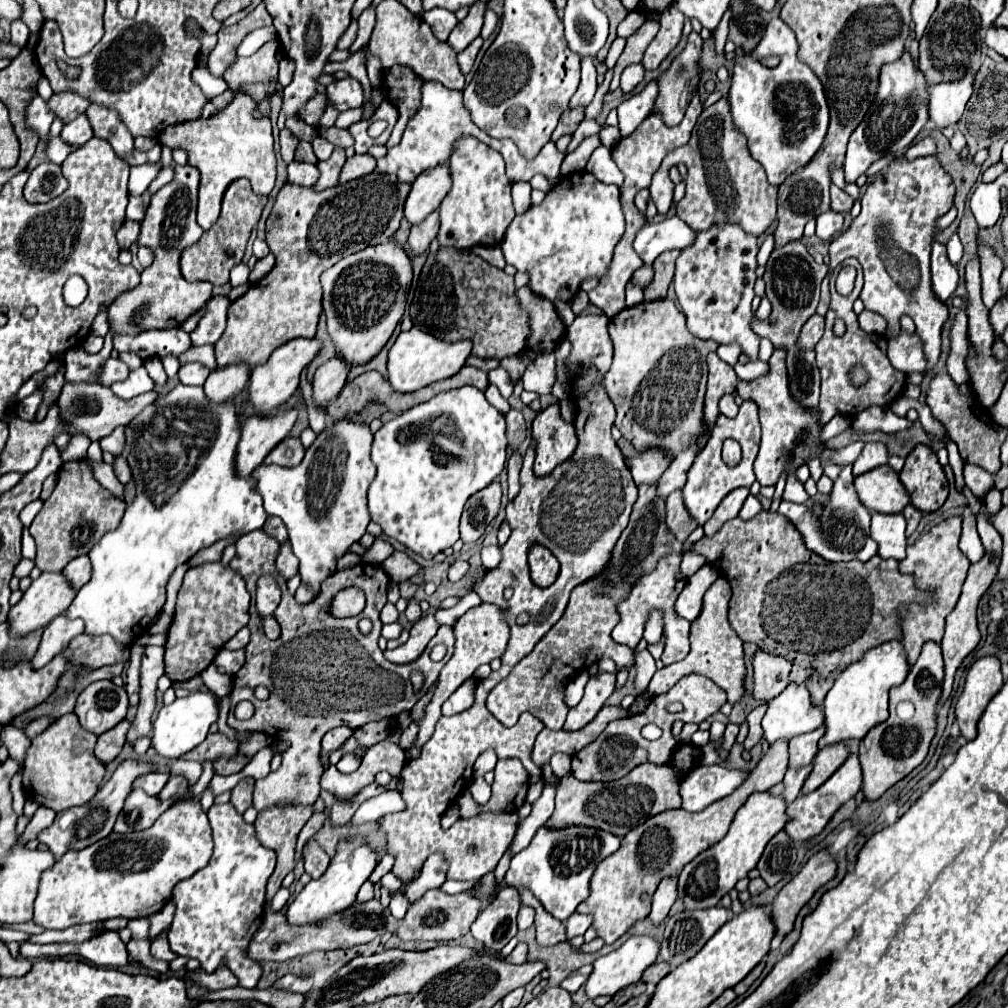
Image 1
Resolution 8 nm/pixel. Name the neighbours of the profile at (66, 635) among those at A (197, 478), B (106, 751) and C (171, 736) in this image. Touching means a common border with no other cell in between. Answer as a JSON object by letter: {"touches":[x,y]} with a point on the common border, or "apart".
{"A":{"touches":[75,618]},"B":"apart","C":"apart"}

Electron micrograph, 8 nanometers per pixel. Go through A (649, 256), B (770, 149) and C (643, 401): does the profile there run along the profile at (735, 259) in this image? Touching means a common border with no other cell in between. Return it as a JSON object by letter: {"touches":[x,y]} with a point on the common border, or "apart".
{"A":{"touches":[691,244]},"B":"apart","C":{"touches":[690,331]}}

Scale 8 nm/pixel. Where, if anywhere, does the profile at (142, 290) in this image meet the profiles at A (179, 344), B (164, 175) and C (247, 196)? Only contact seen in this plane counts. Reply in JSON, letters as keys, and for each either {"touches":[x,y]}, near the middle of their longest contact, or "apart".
{"A":{"touches":[141,332]},"B":{"touches":[167,182]},"C":{"touches":[182,273]}}

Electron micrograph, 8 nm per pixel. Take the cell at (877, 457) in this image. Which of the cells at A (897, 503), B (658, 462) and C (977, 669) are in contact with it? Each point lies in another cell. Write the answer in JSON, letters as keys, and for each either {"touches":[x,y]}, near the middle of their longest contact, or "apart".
{"A":{"touches":[870,469]},"B":"apart","C":"apart"}

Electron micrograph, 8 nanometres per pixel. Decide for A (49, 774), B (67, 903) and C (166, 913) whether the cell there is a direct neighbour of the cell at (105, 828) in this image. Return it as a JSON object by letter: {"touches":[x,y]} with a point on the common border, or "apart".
{"A":{"touches":[81,804]},"B":{"touches":[84,847]},"C":"apart"}

